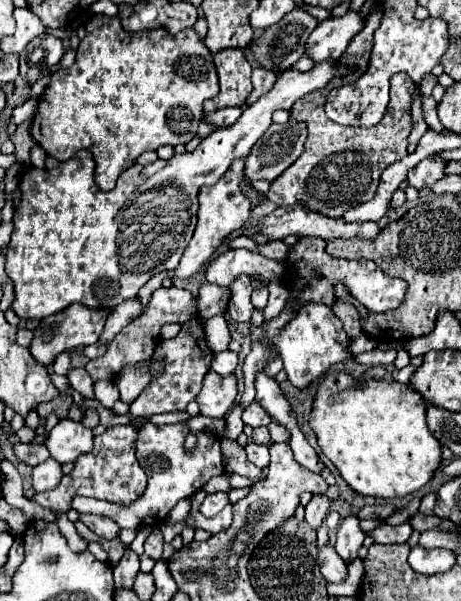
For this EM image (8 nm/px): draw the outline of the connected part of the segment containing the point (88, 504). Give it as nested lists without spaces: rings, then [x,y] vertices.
[[[147,423],[145,427],[139,429],[139,439],[137,439],[137,461],[149,477],[145,493],[135,503],[131,503],[129,507],[109,503],[109,501],[101,501],[101,499],[75,497],[73,499],[73,509],[77,513],[93,513],[93,515],[109,517],[121,529],[155,527],[155,525],[163,523],[167,519],[169,511],[177,505],[177,501],[195,495],[211,477],[221,475],[225,471],[221,449],[219,449],[219,439],[215,435],[197,433],[197,441],[199,441],[197,449],[193,453],[185,453],[183,443],[185,443],[187,433],[189,433],[189,429],[187,429],[185,423],[177,423],[177,425]]]

